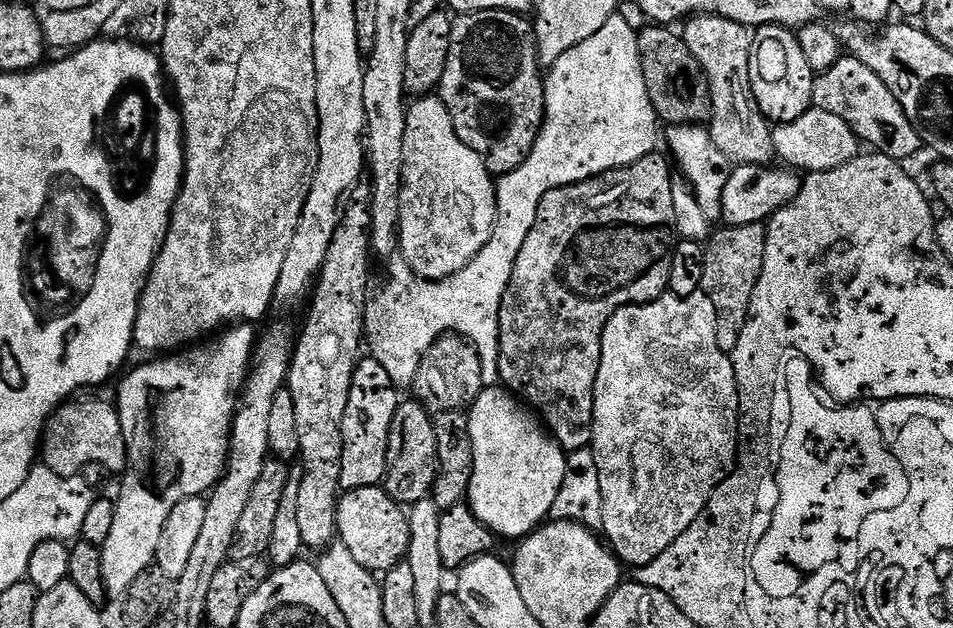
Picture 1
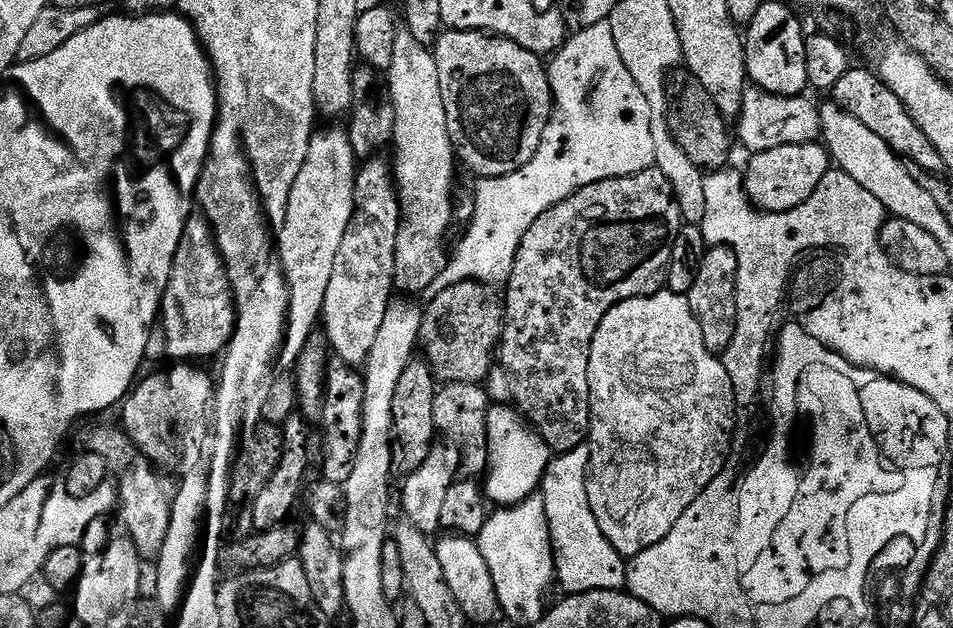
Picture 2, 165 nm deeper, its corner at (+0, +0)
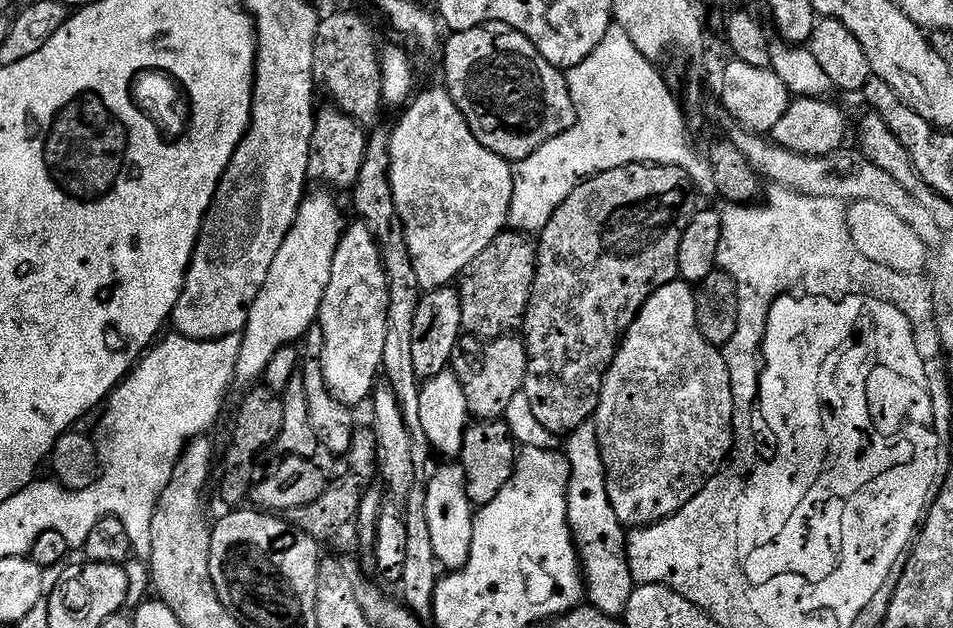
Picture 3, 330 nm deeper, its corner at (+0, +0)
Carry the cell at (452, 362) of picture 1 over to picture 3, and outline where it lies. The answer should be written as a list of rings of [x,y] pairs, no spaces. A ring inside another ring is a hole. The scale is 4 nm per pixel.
[[[503,232],[474,258],[458,278],[463,321],[474,328],[477,339],[489,341],[509,335],[523,325],[536,277],[535,243],[523,233]]]

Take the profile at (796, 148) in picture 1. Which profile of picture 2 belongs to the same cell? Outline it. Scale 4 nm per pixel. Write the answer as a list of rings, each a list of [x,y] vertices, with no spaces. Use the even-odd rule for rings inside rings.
[[[752,86],[747,89],[743,93],[742,101],[744,100],[744,105],[740,108],[740,136],[738,132],[738,140],[745,144],[746,147],[749,148],[749,153],[755,154],[757,152],[765,152],[766,150],[774,150],[778,146],[782,146],[783,144],[803,144],[807,142],[812,142],[817,139],[816,136],[819,132],[822,132],[822,111],[820,112],[820,108],[818,105],[815,104],[812,100],[807,100],[807,95],[799,94],[796,96],[781,96],[777,95],[775,92],[768,92],[765,91],[764,88],[760,86]]]

